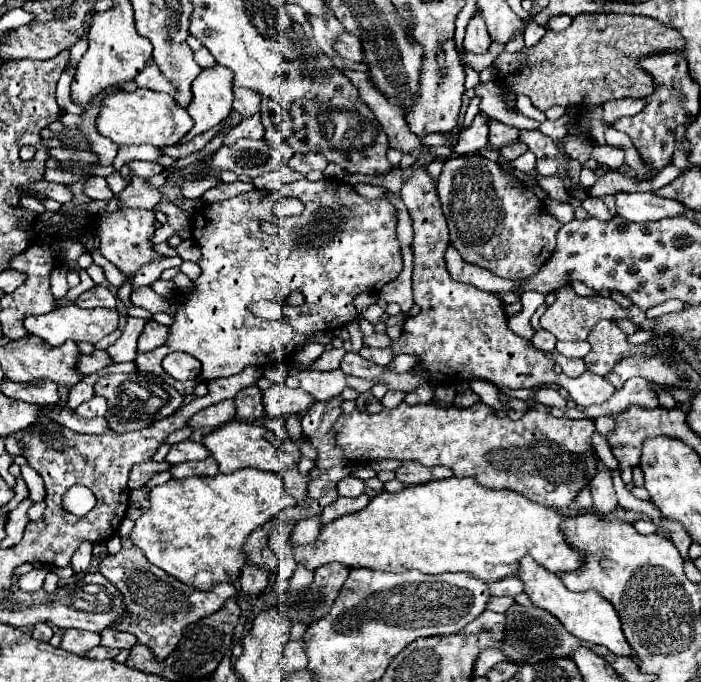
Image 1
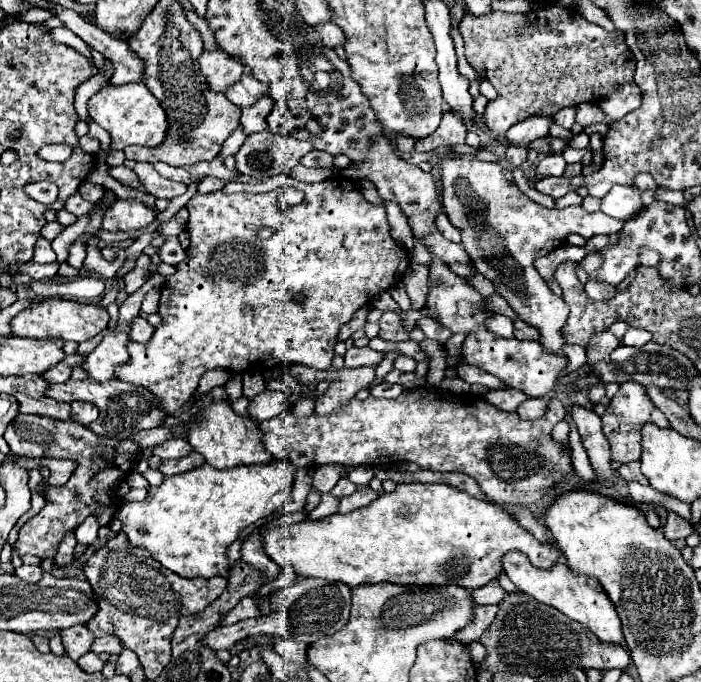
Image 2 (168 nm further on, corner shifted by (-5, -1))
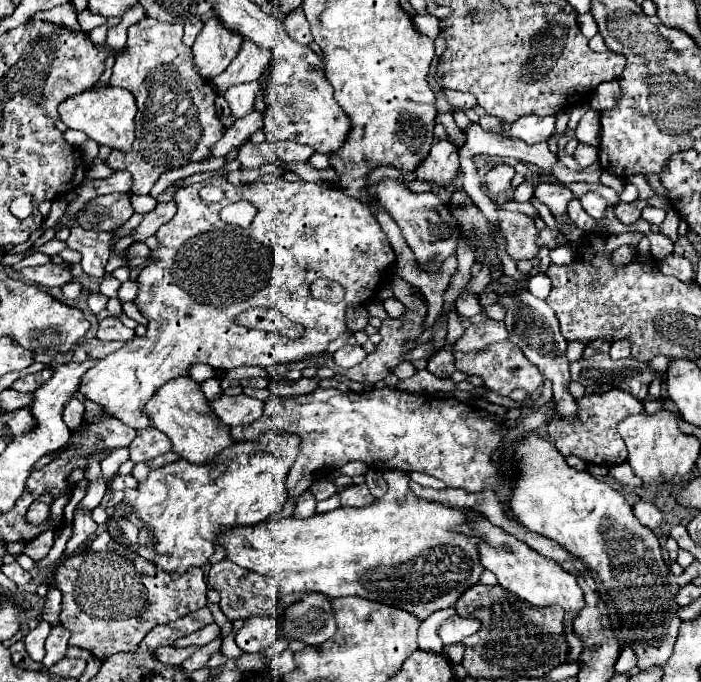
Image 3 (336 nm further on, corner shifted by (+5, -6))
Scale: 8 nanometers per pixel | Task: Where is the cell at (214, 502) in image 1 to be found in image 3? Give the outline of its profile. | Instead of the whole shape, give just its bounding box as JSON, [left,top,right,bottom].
[107,431,299,575]

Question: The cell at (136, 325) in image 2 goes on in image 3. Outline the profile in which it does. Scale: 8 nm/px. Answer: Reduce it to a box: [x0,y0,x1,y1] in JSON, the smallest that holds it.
[97,317,135,341]

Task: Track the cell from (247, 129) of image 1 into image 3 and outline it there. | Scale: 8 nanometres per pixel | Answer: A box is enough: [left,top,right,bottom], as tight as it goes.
[225,83,259,119]

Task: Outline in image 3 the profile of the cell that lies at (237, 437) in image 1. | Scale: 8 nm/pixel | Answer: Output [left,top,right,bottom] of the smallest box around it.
[145,377,235,465]

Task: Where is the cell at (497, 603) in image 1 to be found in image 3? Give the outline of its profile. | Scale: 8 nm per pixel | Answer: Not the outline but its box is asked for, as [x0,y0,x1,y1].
[439,615,481,647]

